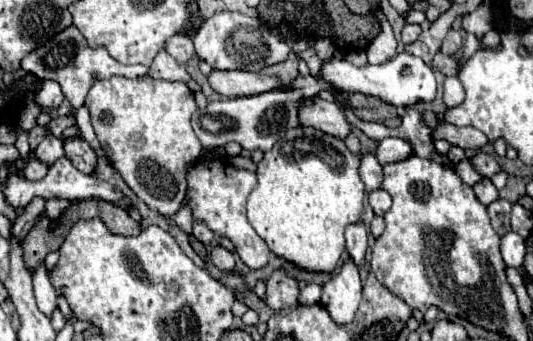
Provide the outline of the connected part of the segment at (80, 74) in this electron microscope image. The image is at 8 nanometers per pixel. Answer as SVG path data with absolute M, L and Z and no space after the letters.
M69 26L67 30L63 30L61 34L53 36L53 40L45 42L41 48L35 48L33 52L29 52L29 56L25 56L21 60L21 68L27 74L37 76L39 80L55 80L59 82L65 98L71 102L73 110L77 110L79 106L83 106L85 96L89 92L89 88L95 84L95 80L105 80L109 76L125 76L125 78L137 78L137 76L145 76L147 68L141 64L135 66L125 66L119 64L117 60L113 60L105 48L89 48L85 38L81 36L81 32L75 26Z

